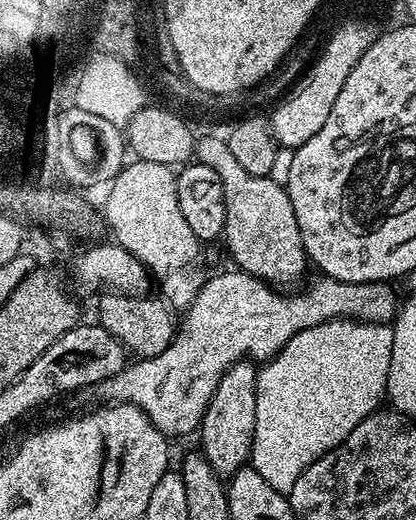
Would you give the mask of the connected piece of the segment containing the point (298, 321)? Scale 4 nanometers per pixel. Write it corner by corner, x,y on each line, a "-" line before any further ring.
233,272
218,273
215,277
207,276
196,299
192,299
190,306
181,314
182,321
180,317
172,344
160,351
160,355
135,360
116,375
93,386
92,393
98,400
95,402
135,405
168,439
186,437
193,429
195,432
201,426
202,417
216,391
216,383
222,378
224,371
228,371
228,367
232,367
237,361
249,358
254,363
265,363
286,346
292,335
325,321
349,319
367,321
369,325
385,325
393,322
400,312
400,297
394,294
395,286
384,281
344,283
322,275
317,278
319,281
312,282
307,289
290,293
294,291
279,292
277,288
252,274

